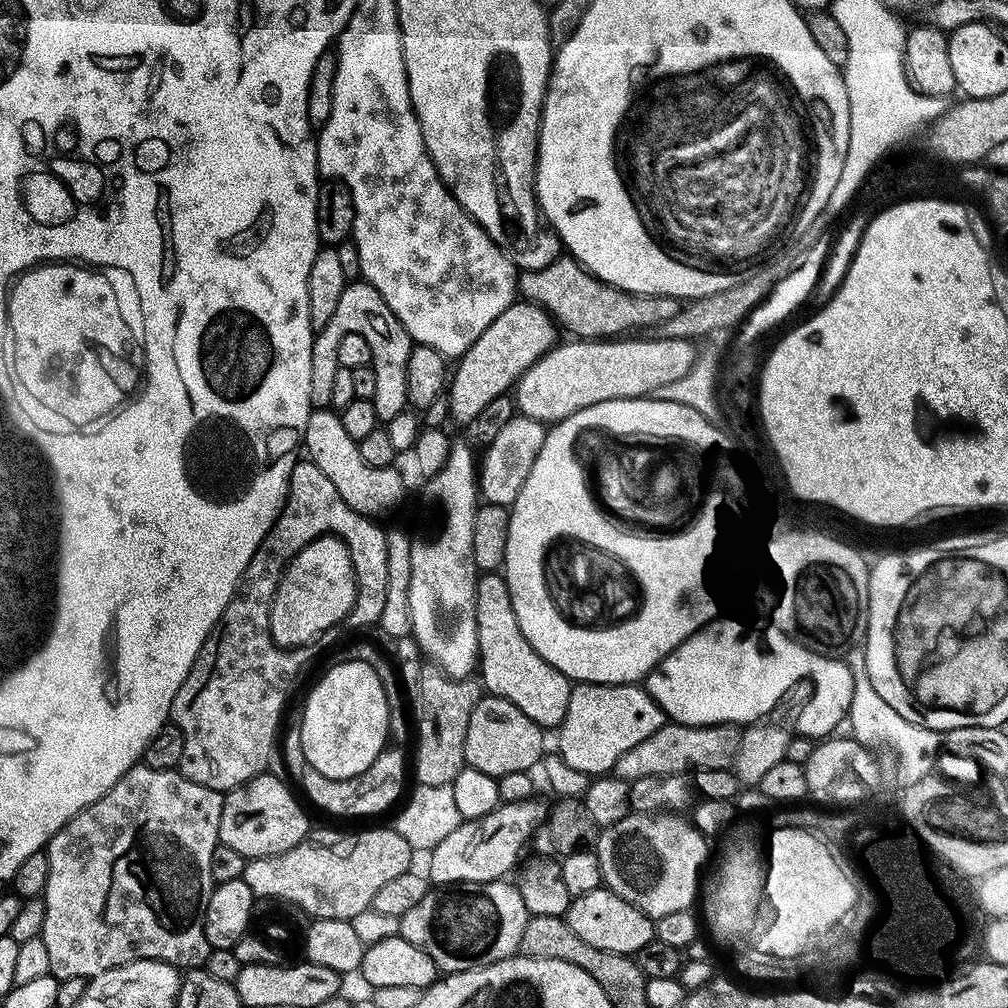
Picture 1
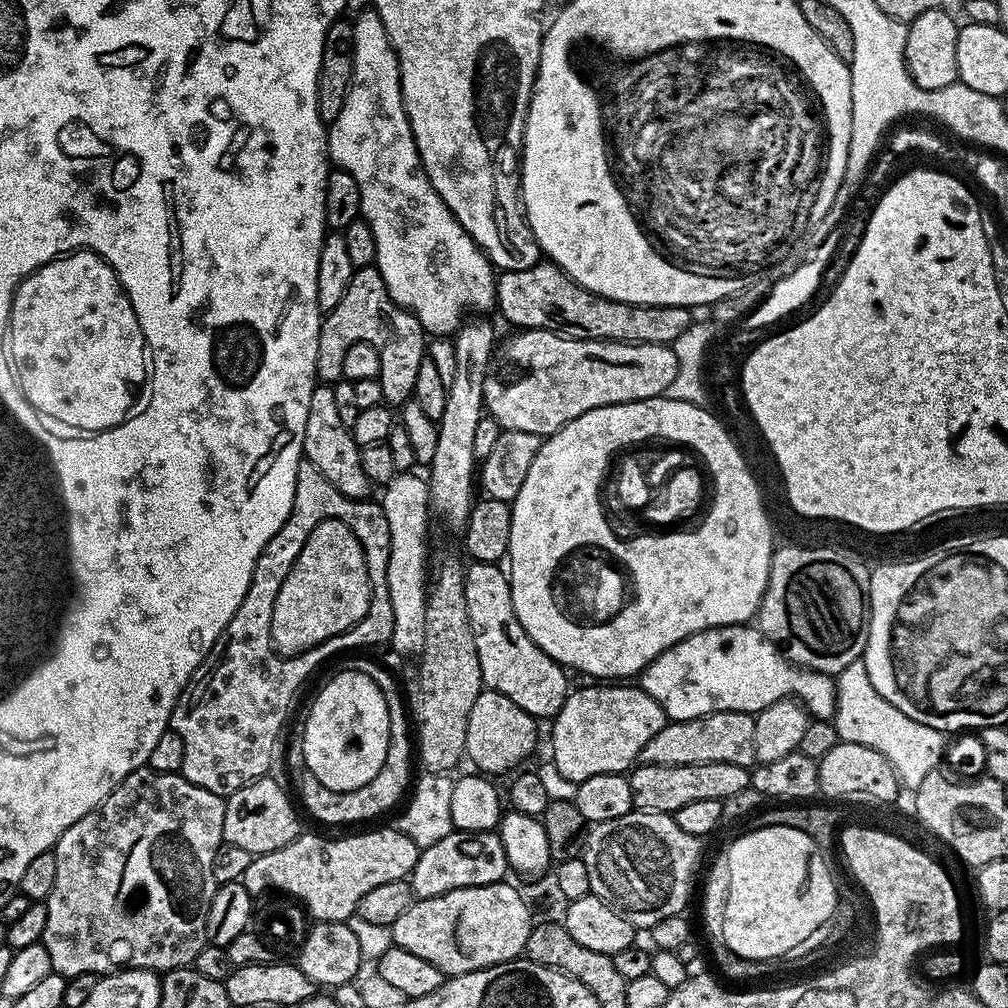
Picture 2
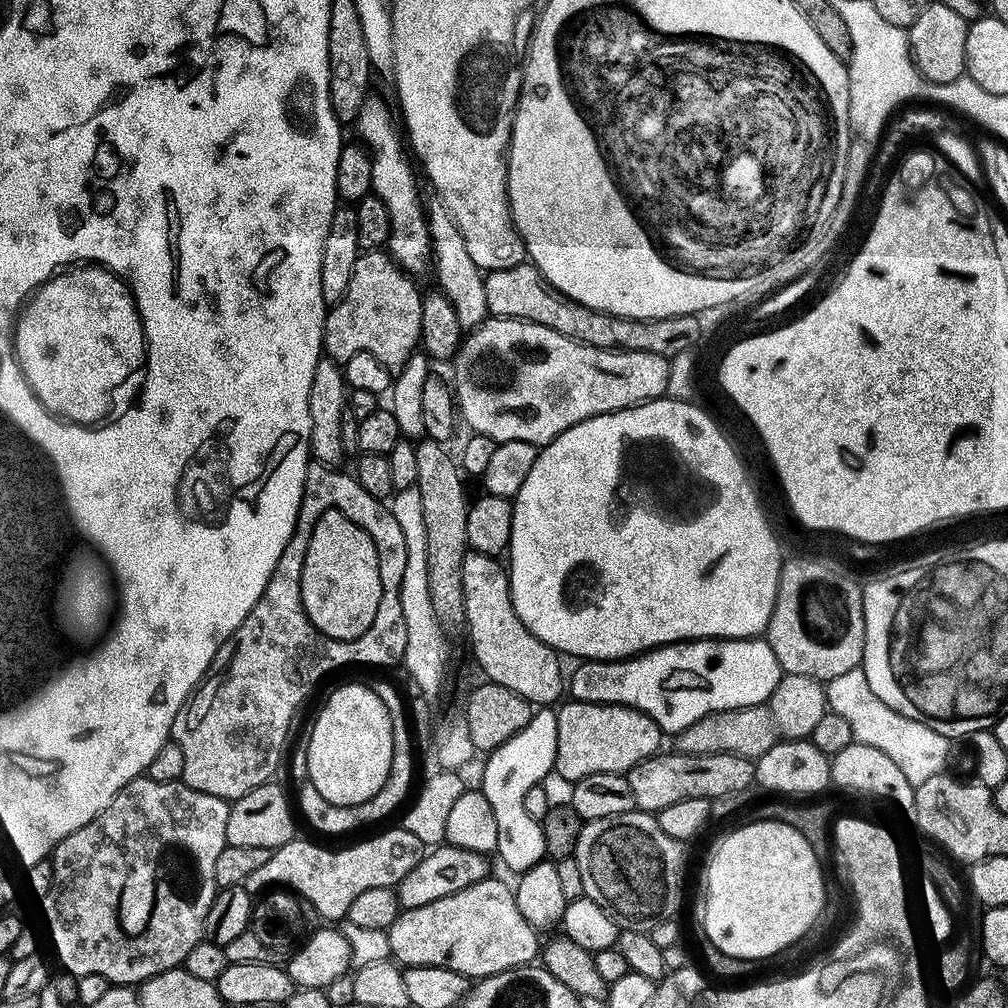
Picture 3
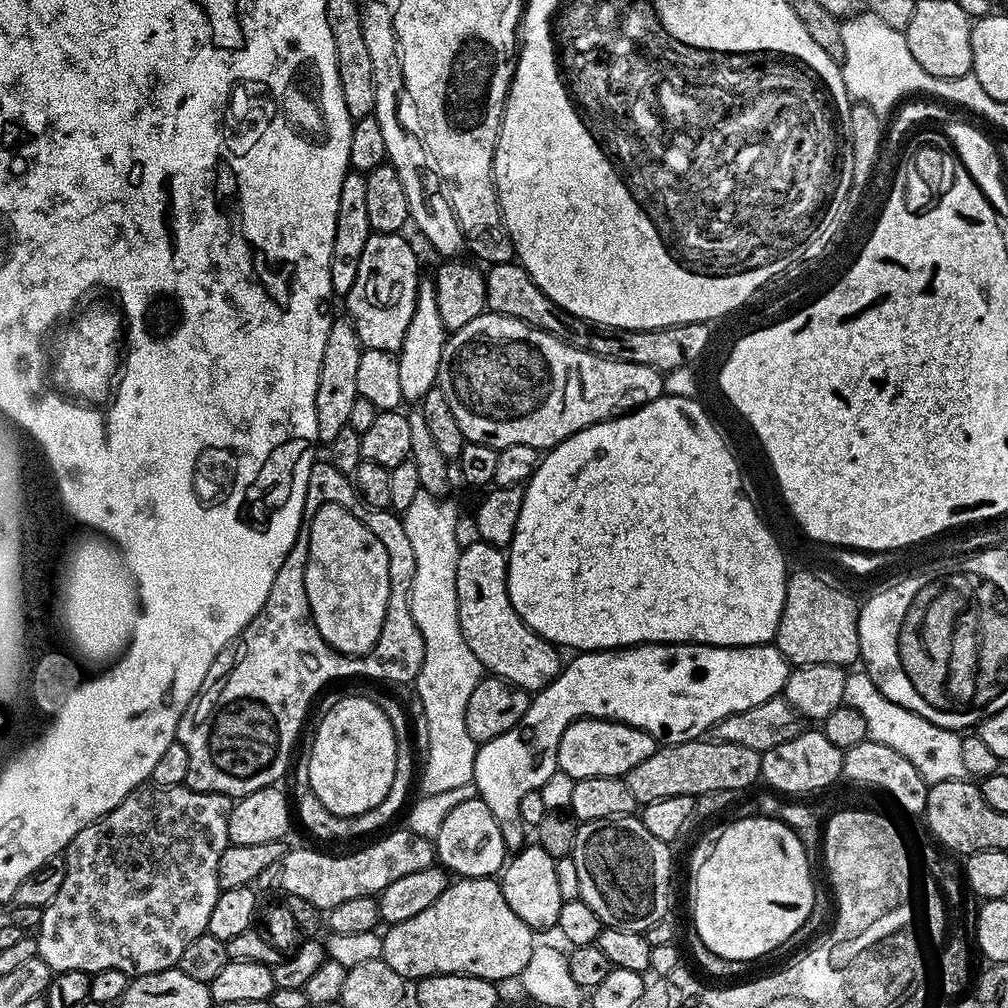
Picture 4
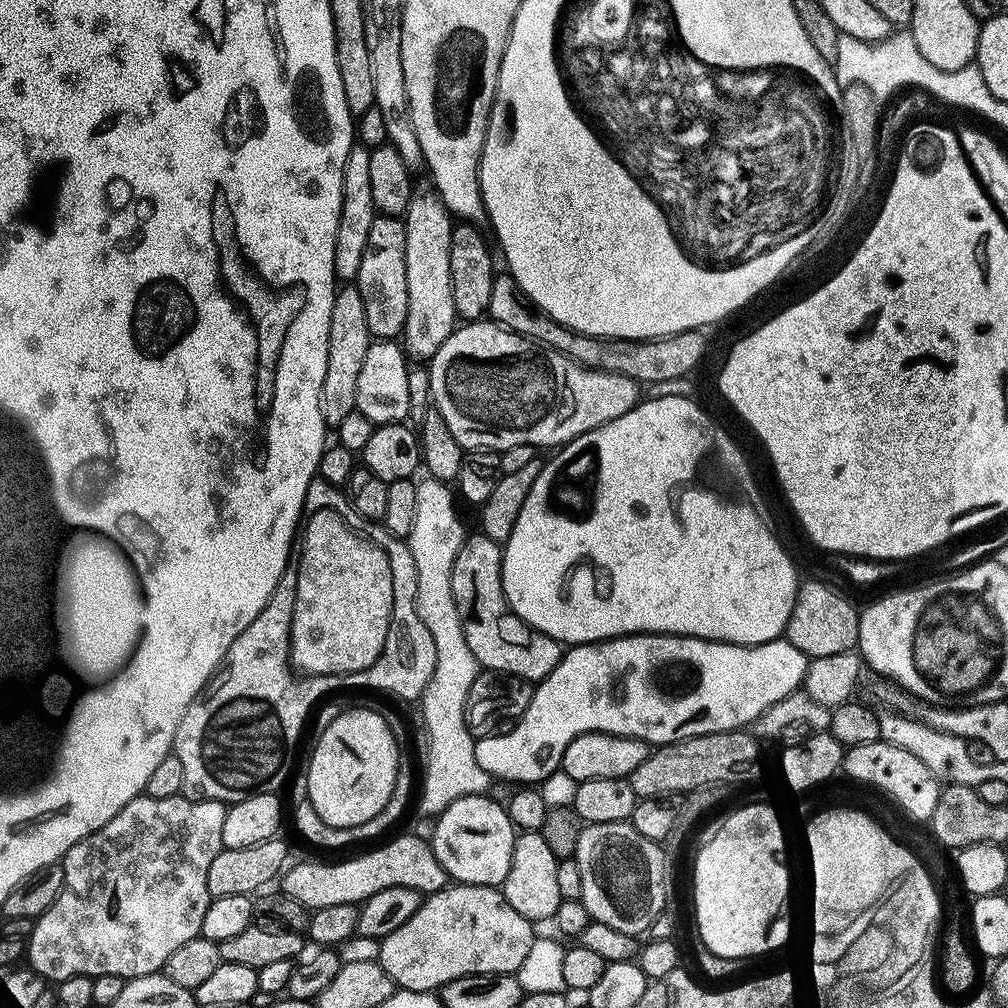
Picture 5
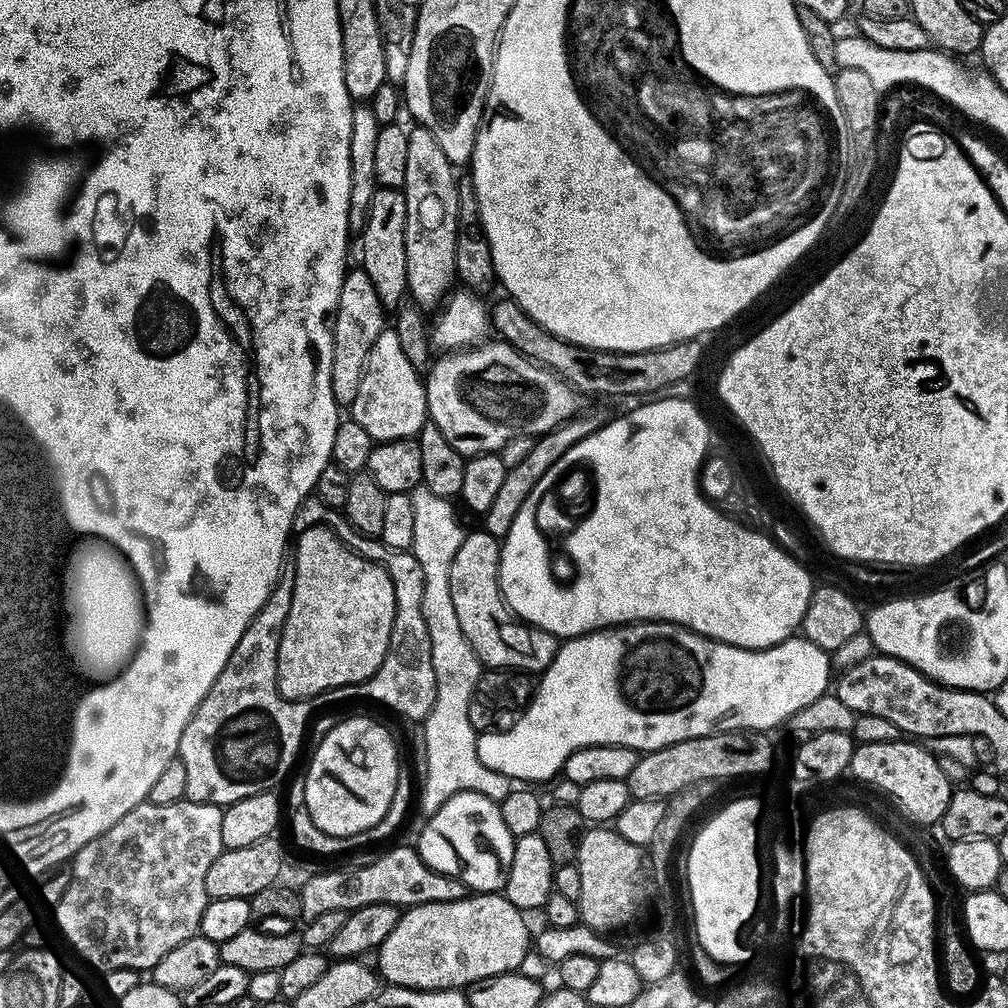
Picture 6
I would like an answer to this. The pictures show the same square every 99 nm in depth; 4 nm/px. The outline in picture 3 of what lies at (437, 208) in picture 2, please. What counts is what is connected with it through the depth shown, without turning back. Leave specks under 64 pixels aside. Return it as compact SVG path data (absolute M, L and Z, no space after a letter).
M384 108L380 112L381 120L376 116L367 116L364 110L357 111L354 129L361 136L363 147L368 150L372 160L372 192L382 201L388 211L392 228L388 234L387 251L393 260L409 274L429 271L433 259L433 243L428 233L426 208L420 205L420 192L416 189L416 176L404 157L405 145L402 136L396 133L392 125L392 112Z

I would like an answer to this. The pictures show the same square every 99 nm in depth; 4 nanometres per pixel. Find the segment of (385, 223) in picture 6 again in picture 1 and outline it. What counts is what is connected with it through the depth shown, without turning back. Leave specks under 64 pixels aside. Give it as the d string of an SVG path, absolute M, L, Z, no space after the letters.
M349 282L345 286L342 290L342 299L334 309L334 315L313 337L309 394L313 409L330 406L331 388L334 386L334 377L340 367L337 342L346 334L362 334L362 338L370 346L371 365L377 379L371 402L376 411L377 421L387 422L397 414L405 412L409 407L406 382L410 350L414 347L414 341L410 338L406 326L402 326L402 322L394 318L382 294L378 294L374 286L363 282Z

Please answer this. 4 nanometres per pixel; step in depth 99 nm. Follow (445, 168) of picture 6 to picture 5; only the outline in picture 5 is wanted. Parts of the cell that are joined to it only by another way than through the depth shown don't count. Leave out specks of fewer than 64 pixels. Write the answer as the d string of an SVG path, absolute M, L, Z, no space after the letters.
M417 191L402 217L406 230L406 322L402 344L416 362L431 361L433 354L458 327L454 290L450 290L450 234L454 217L435 191Z

